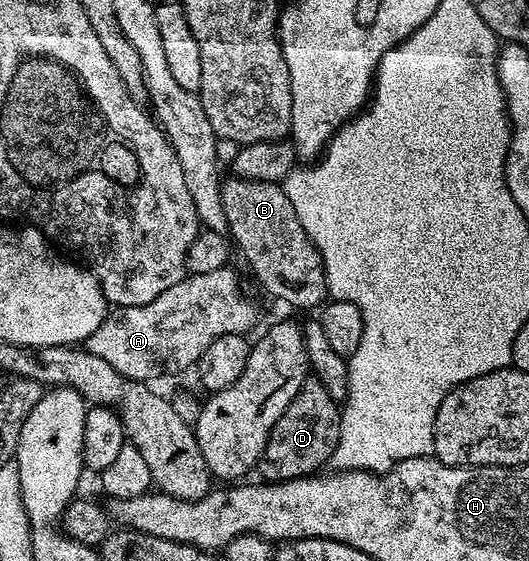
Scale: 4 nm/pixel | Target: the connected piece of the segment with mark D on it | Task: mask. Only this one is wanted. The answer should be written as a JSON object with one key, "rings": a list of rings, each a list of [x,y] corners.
{"rings":[[[308,376],[297,391],[296,398],[288,404],[287,410],[280,416],[280,421],[273,427],[269,442],[266,443],[256,465],[257,472],[269,483],[282,483],[317,473],[322,464],[324,466],[329,463],[339,444],[341,421],[338,402],[328,394],[319,379]]]}

